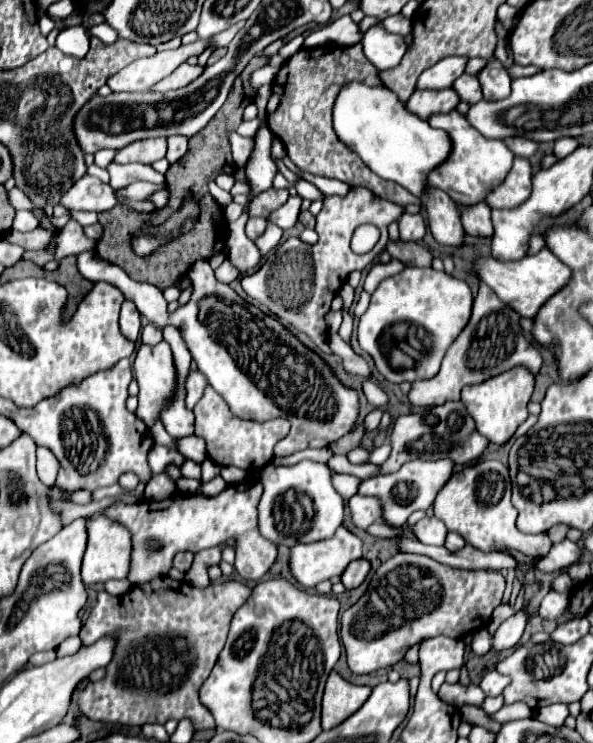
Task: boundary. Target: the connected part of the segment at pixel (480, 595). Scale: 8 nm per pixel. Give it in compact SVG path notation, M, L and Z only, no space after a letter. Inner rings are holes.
M398 552L372 572L368 590L360 596L356 604L352 604L348 610L342 612L340 638L346 648L348 666L354 674L370 674L374 670L390 668L396 662L400 662L406 650L410 648L410 638L414 646L422 638L440 634L458 640L470 636L476 630L490 624L494 608L502 604L502 594L504 594L504 576L498 570L462 570L440 564L428 556Z

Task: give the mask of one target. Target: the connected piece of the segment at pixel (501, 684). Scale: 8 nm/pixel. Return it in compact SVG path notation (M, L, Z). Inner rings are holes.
M496 670L492 672L486 672L482 676L482 682L480 682L480 688L484 690L486 696L500 696L502 694L502 688L506 688L506 676L498 674Z

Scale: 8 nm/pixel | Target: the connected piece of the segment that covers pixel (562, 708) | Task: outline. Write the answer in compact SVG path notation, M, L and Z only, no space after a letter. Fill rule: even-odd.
M550 704L544 708L538 708L534 712L534 718L544 722L544 724L552 724L552 726L562 726L566 716L568 716L568 706L566 704Z

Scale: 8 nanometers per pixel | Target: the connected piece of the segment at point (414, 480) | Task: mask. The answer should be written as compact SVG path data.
M410 460L394 474L362 480L358 494L378 498L380 506L382 506L382 518L392 526L402 526L402 524L406 524L406 520L412 512L428 510L432 506L436 494L448 482L448 478L452 474L452 466L454 464L450 464L450 460Z

